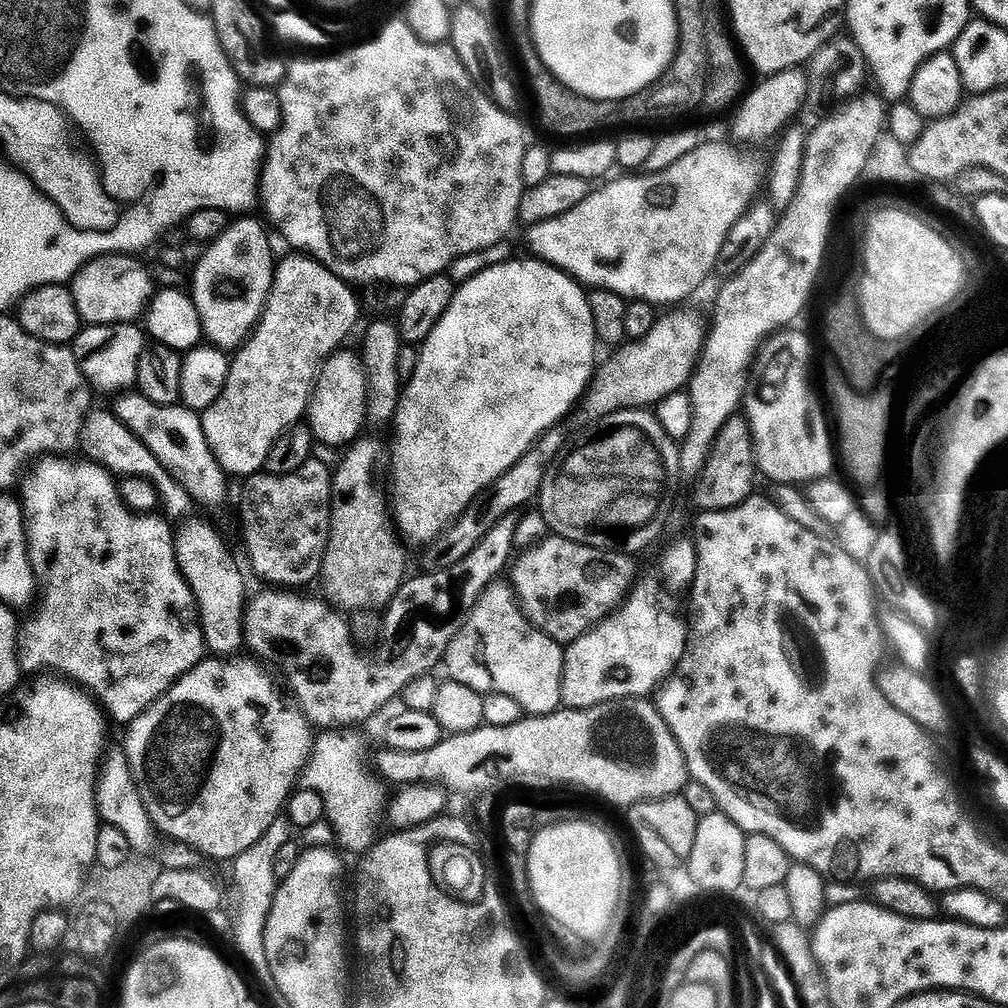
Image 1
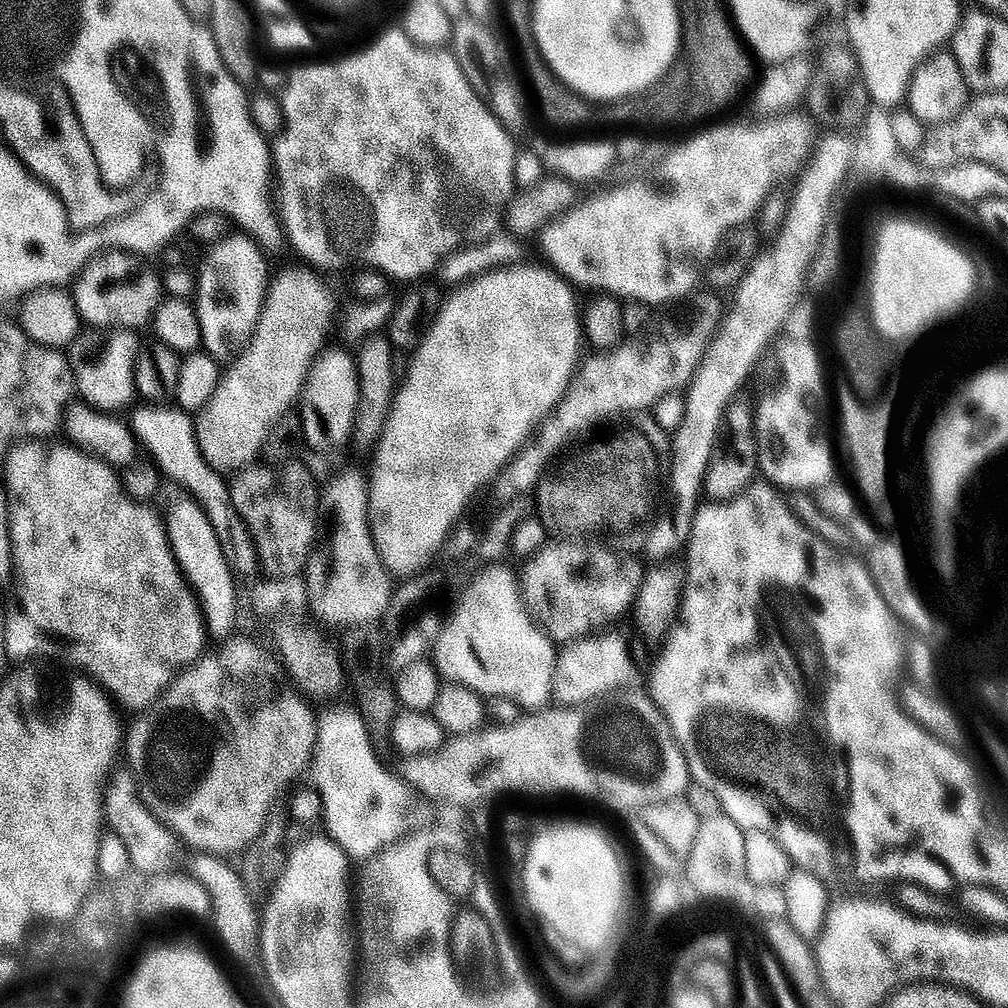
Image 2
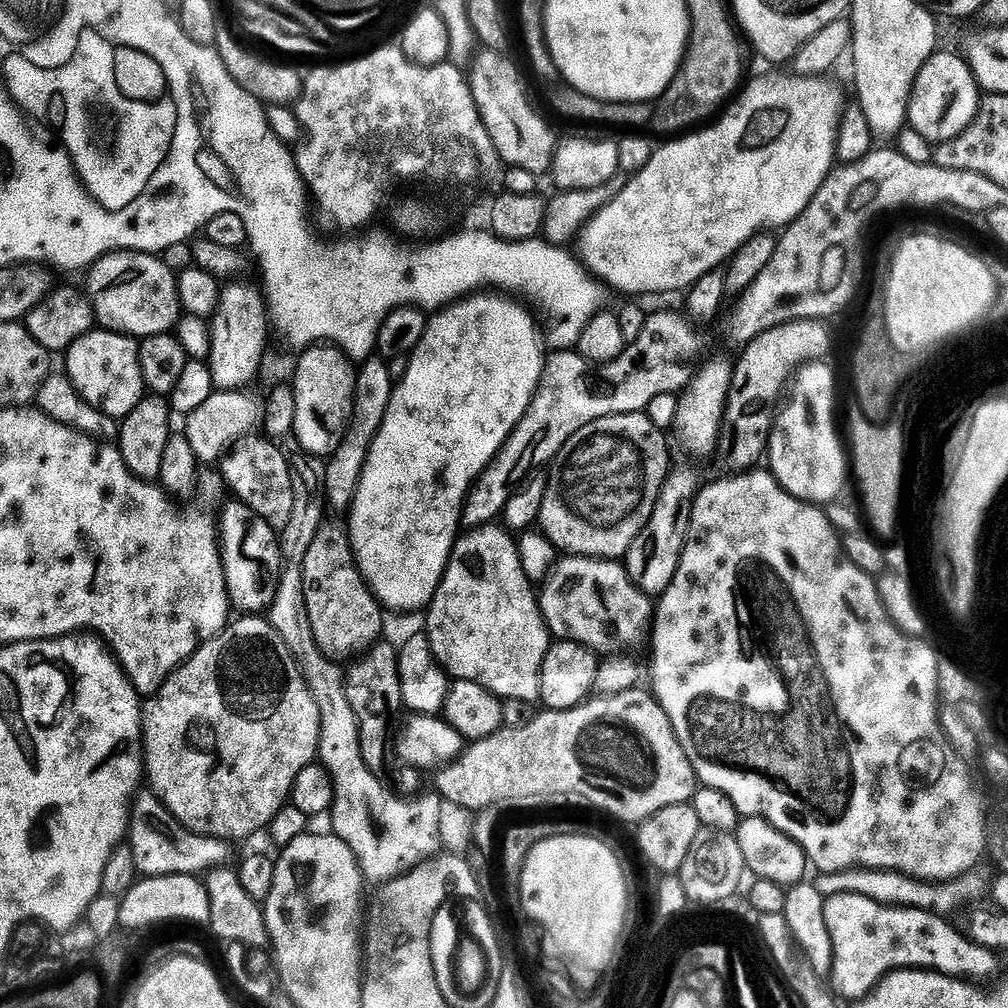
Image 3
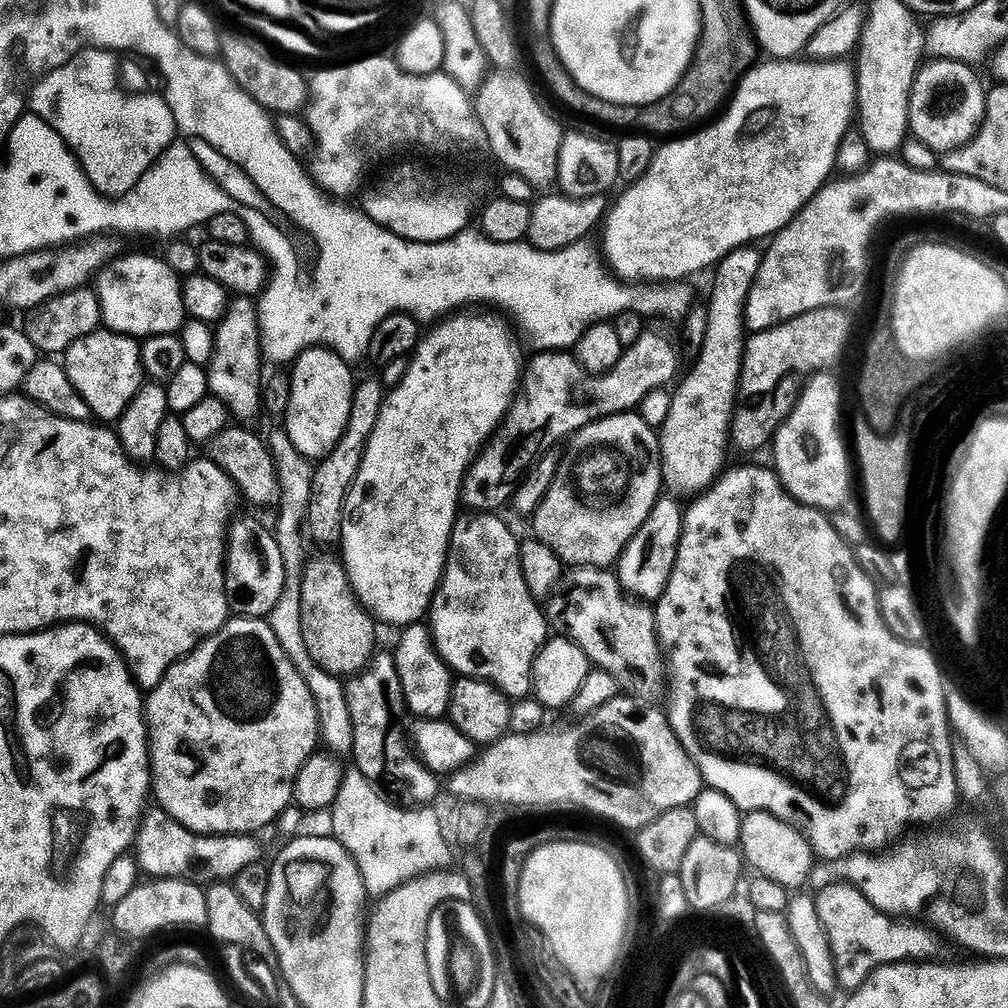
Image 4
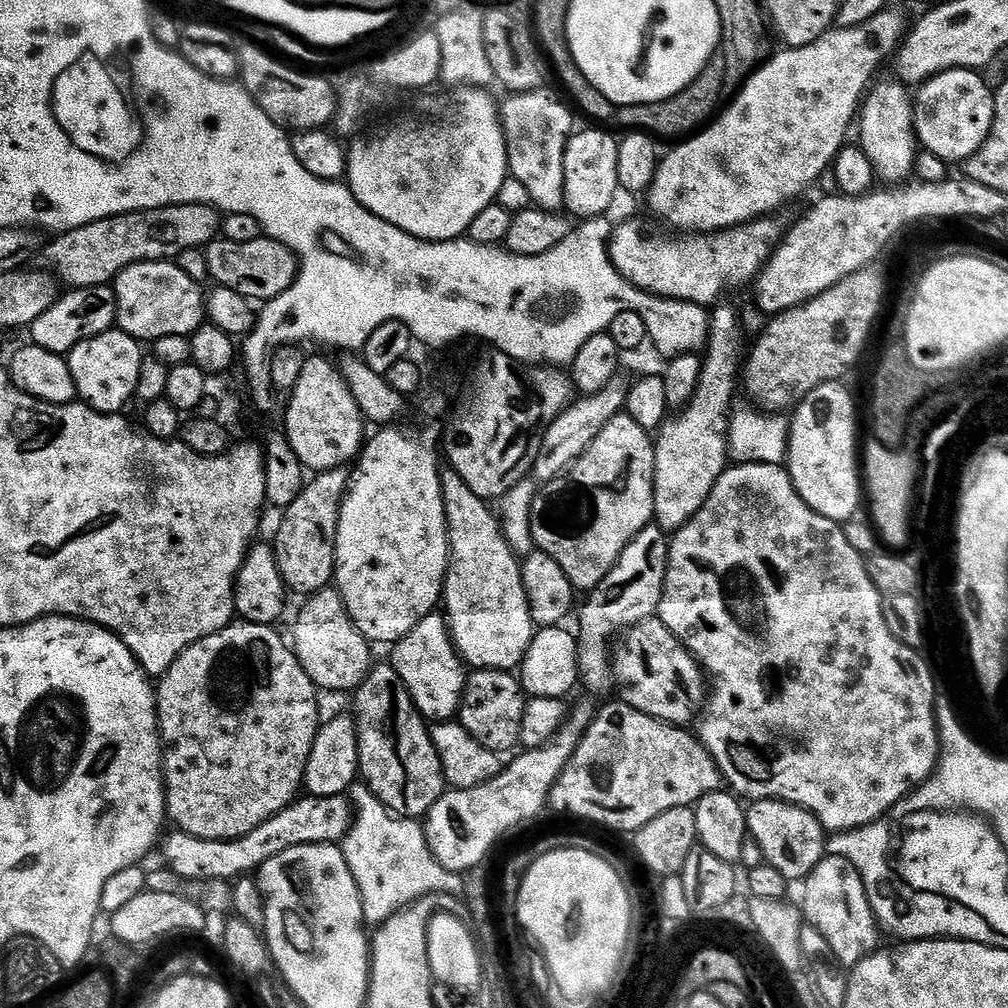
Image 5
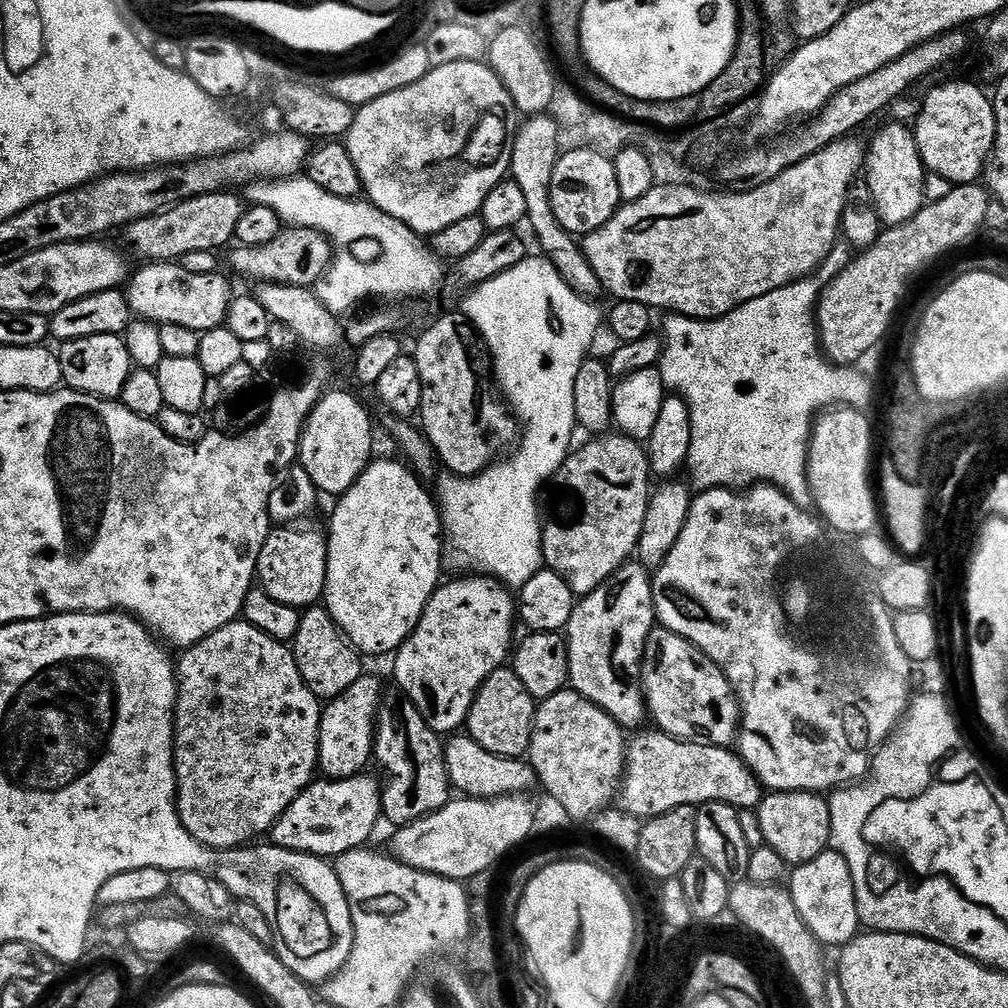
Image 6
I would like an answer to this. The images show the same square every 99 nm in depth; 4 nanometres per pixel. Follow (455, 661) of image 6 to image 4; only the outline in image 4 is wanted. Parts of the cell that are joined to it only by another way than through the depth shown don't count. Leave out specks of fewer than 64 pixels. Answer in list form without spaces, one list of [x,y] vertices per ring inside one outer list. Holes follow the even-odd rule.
[[[423,623],[413,624],[401,631],[400,645],[394,648],[398,678],[402,682],[404,703],[409,713],[416,718],[435,720],[443,717],[448,711],[448,703],[452,697],[454,673],[444,663],[432,639],[432,633]]]

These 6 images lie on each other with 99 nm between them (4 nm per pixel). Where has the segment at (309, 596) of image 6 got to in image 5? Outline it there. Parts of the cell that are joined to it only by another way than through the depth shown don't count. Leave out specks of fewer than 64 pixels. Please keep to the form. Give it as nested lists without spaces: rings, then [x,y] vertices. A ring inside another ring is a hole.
[[[347,467],[331,468],[329,472],[313,475],[305,483],[303,490],[283,509],[280,529],[276,532],[276,549],[274,555],[278,562],[278,570],[284,579],[284,587],[289,593],[301,592],[301,597],[307,598],[314,592],[333,583],[336,575],[336,535],[338,534],[338,518],[340,507],[344,501],[344,494],[348,491],[350,472]]]

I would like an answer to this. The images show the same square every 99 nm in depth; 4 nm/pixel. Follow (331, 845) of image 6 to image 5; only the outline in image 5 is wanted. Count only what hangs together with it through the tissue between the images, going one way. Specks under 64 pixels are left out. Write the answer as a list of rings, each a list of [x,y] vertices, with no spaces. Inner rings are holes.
[[[309,796],[297,799],[288,805],[276,816],[271,816],[262,826],[258,826],[250,834],[243,836],[241,840],[203,840],[197,836],[191,836],[189,832],[172,830],[163,837],[162,849],[164,848],[163,863],[174,874],[185,881],[220,879],[231,881],[233,878],[243,877],[245,874],[255,873],[266,861],[282,854],[282,850],[290,850],[294,846],[303,844],[336,844],[343,841],[348,835],[354,819],[354,808],[344,796]]]

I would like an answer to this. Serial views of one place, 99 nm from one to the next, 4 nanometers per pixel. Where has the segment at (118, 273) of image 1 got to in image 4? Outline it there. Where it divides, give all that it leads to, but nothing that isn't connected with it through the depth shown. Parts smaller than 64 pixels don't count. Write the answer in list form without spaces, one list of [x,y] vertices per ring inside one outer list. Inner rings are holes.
[[[121,255],[99,273],[98,284],[99,280],[100,312],[105,329],[120,332],[123,336],[131,336],[133,338],[147,338],[158,334],[176,334],[183,329],[186,323],[186,311],[182,280],[174,270],[170,270],[170,266],[159,255]]]

